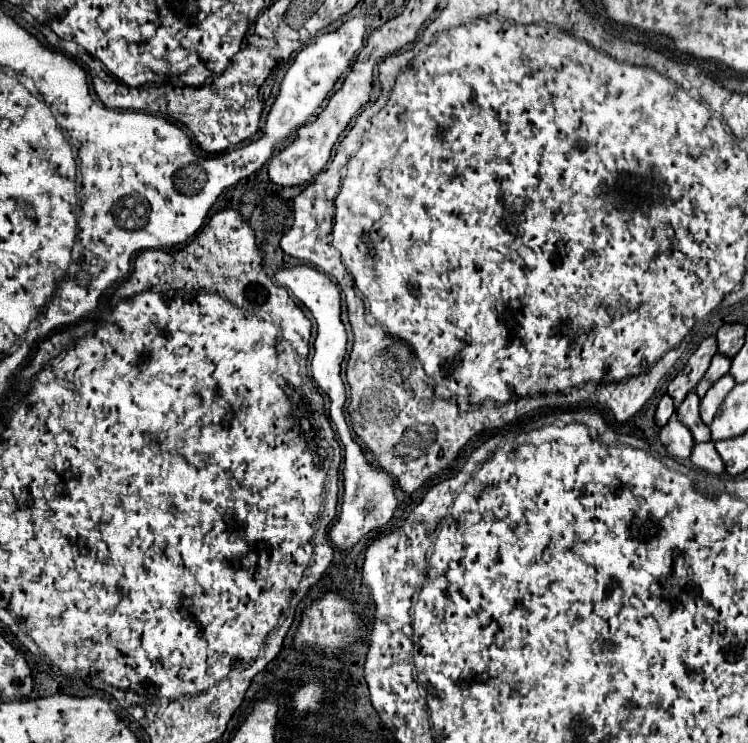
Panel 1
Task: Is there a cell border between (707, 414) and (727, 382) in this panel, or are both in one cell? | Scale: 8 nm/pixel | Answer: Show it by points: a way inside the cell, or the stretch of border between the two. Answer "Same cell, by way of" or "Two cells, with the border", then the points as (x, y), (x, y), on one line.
Same cell, by way of (713, 397)

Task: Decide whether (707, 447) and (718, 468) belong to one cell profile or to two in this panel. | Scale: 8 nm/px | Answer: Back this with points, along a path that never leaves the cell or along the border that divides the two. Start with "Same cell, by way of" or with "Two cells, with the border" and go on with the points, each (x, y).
Same cell, by way of (709, 464)

